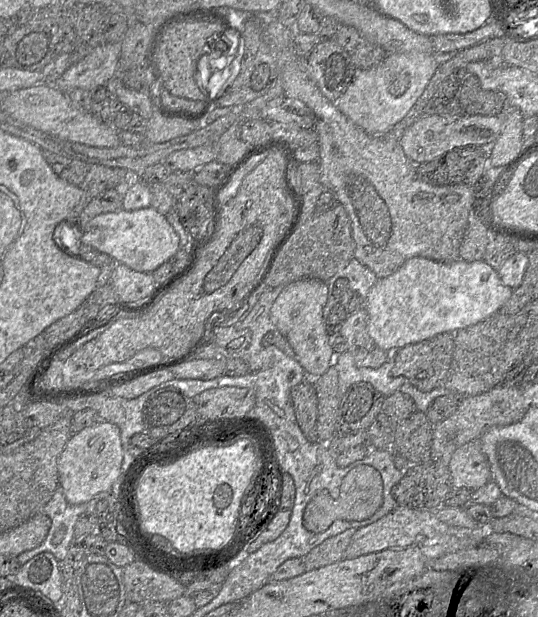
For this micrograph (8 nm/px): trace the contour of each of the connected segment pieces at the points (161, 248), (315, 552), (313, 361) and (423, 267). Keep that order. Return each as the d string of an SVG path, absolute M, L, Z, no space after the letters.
M152 207L133 211L122 208L97 215L83 226L81 242L109 255L115 263L140 273L152 273L180 249L178 234L165 215Z
M348 529L332 536L313 548L305 557L305 570L314 570L335 563L345 556L345 551L357 529Z
M301 279L282 289L270 311L272 323L288 341L296 360L312 379L323 375L333 364L335 358L323 318L323 308L327 298L326 282L318 279Z
M412 257L391 275L379 278L365 299L368 334L382 350L393 353L402 347L445 332L458 332L498 313L513 288L505 285L497 269L484 259L440 262Z

